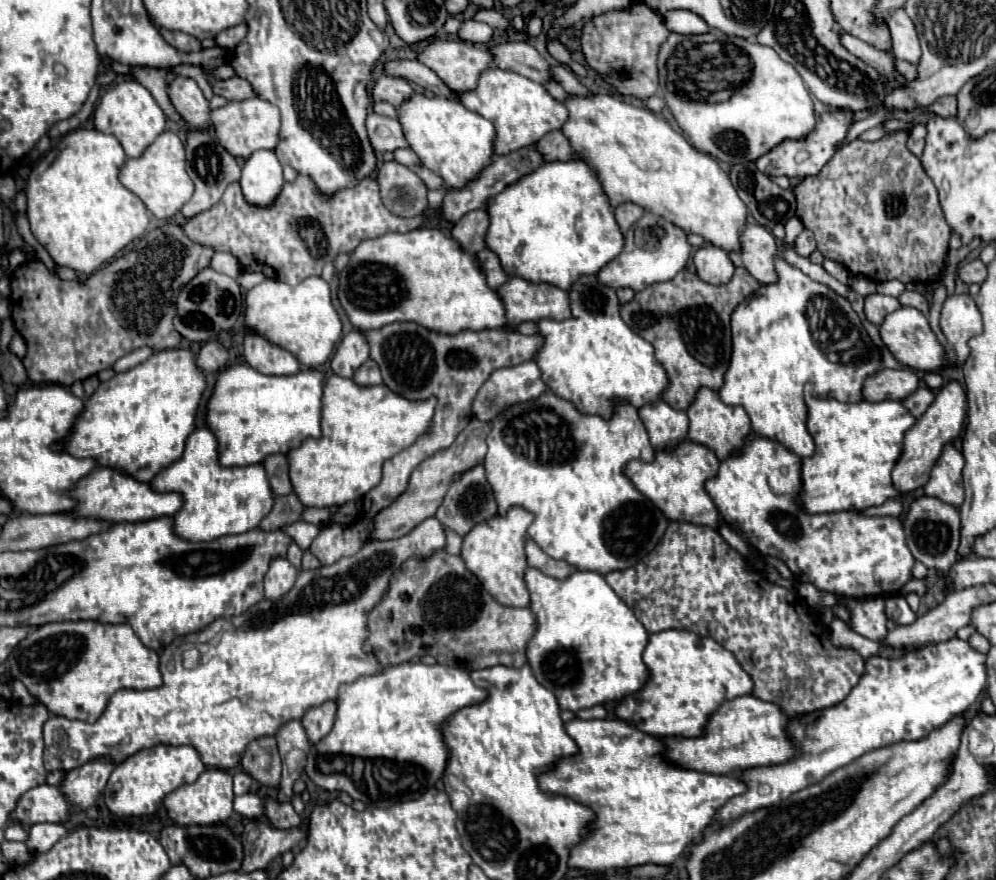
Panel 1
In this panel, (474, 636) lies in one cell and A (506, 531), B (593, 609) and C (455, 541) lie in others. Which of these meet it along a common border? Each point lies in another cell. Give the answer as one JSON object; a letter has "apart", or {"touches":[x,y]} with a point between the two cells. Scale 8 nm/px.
{"A":{"touches":[485,589]},"B":{"touches":[533,635]},"C":{"touches":[451,553]}}

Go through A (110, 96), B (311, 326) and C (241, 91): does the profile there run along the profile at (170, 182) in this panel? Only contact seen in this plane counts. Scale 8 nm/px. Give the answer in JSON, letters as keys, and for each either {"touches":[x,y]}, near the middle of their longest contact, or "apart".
{"A":{"touches":[147,147]},"B":"apart","C":"apart"}

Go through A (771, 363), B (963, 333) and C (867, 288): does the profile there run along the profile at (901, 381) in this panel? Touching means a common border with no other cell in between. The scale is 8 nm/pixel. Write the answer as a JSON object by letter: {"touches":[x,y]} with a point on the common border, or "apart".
{"A":{"touches":[866,380]},"B":"apart","C":"apart"}

